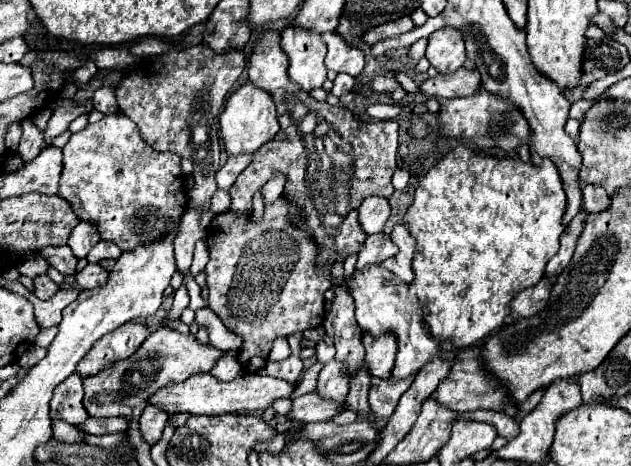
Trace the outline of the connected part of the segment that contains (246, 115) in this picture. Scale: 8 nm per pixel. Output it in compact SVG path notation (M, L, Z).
M244 84L238 88L226 102L224 112L220 114L220 134L224 140L226 156L240 156L240 154L254 154L260 150L260 146L272 142L272 138L278 134L278 118L276 118L276 106L268 92L254 88L252 84Z

